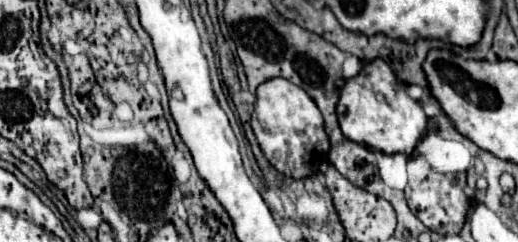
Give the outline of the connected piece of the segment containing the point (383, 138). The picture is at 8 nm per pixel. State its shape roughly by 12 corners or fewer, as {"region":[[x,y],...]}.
{"region":[[381,58],[339,90],[345,138],[413,154],[429,128]]}

